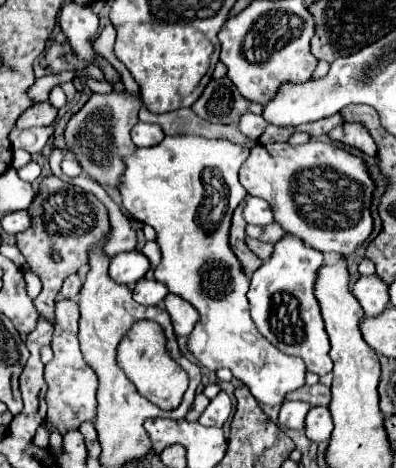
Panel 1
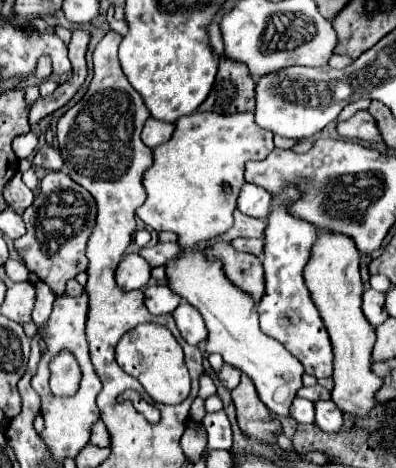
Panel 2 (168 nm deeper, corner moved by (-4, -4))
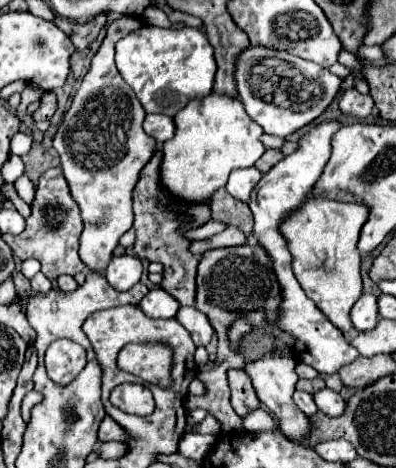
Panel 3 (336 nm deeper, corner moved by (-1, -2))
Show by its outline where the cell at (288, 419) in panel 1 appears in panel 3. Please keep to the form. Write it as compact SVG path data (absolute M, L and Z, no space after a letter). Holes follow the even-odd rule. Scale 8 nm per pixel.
M295 391L293 401L295 401L295 405L297 405L307 417L311 417L311 415L317 413L317 407L315 407L315 403L313 403L313 395L303 393L303 391Z

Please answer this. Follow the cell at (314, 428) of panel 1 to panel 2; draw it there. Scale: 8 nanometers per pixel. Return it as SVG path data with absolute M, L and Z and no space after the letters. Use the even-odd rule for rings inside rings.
M332 399L316 401L314 405L316 405L316 425L320 425L320 429L324 429L326 433L334 433L342 427L342 413Z

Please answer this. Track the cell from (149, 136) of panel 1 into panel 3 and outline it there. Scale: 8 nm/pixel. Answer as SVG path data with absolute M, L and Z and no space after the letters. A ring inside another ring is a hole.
M147 115L145 117L145 123L143 123L143 129L147 135L151 135L157 145L161 147L167 139L171 139L175 135L175 125L173 125L173 119L167 117L167 115Z

